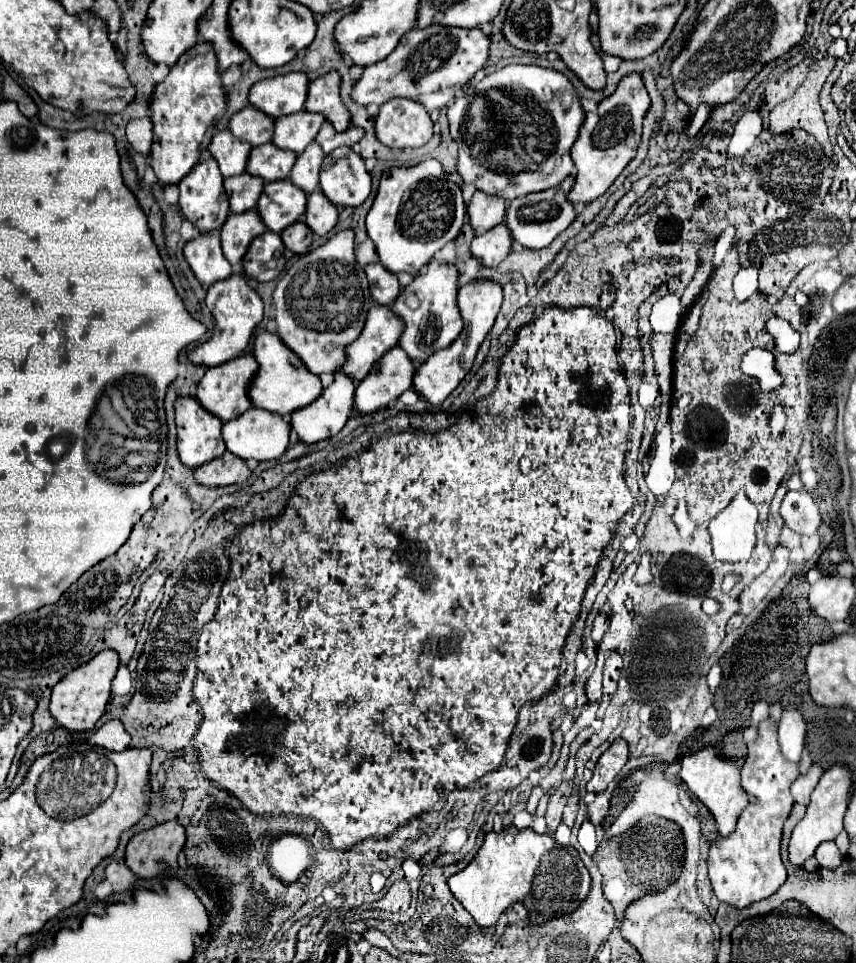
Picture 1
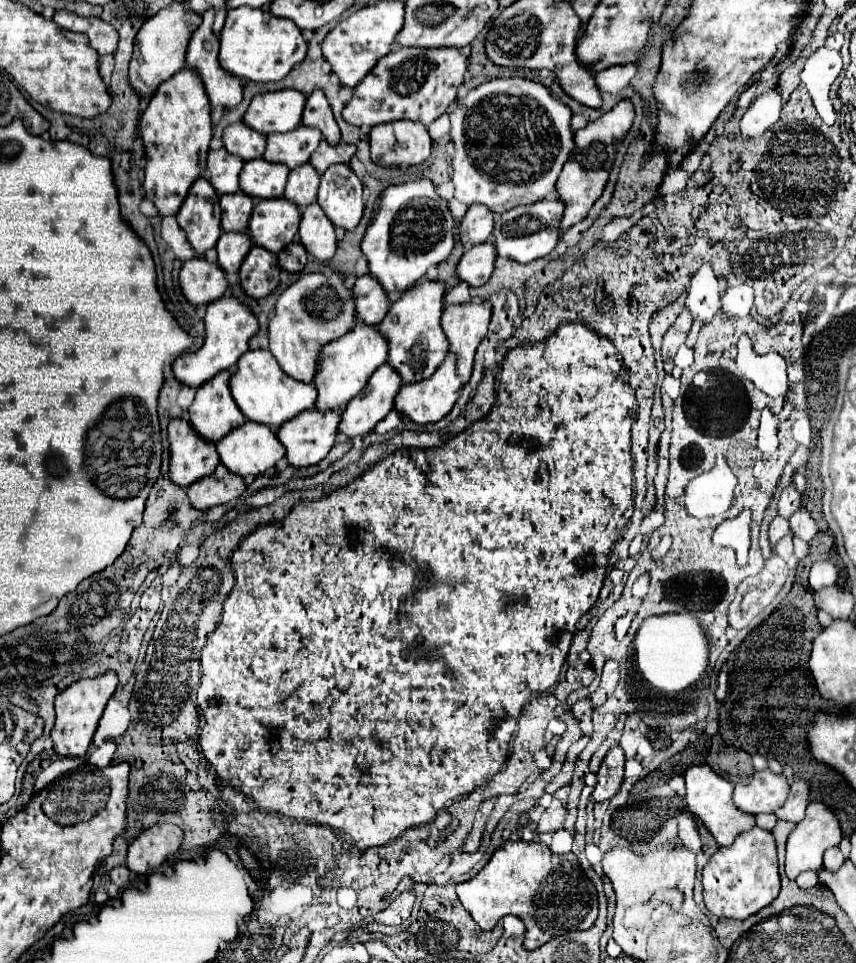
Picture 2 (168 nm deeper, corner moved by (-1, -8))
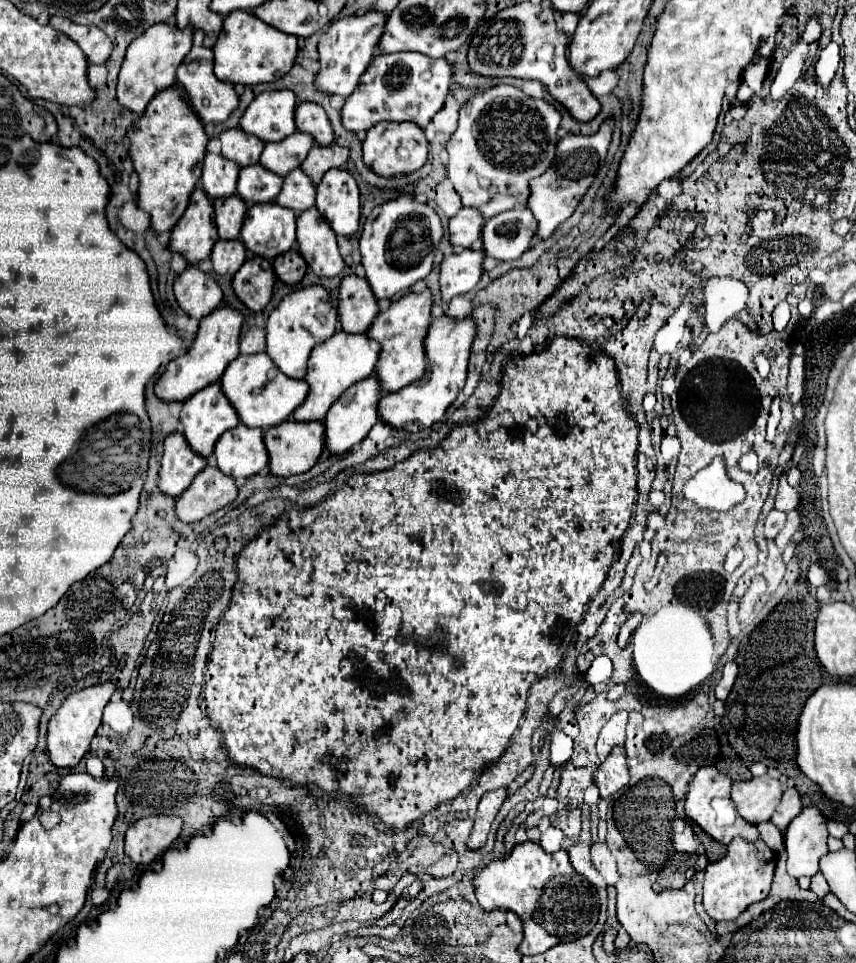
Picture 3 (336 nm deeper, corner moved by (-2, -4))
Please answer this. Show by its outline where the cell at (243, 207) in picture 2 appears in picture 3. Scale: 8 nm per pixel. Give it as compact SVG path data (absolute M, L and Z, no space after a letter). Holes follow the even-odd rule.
M224 196L214 200L214 210L216 210L216 226L218 226L218 236L222 240L234 240L240 236L240 226L244 222L248 204L238 196Z

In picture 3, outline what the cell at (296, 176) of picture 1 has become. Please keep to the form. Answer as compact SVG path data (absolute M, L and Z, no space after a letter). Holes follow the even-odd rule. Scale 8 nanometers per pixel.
M296 168L284 178L284 186L282 192L276 196L276 202L300 214L314 206L314 196L316 196L314 182L300 168Z

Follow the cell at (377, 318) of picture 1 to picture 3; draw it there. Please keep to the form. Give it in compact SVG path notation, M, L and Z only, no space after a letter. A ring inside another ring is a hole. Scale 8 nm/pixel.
M336 330L332 338L324 344L318 344L308 360L306 382L310 384L310 394L302 406L294 410L290 418L306 422L306 420L324 420L330 406L356 382L374 374L376 358L380 356L380 344L368 338L366 334L348 334L344 330Z

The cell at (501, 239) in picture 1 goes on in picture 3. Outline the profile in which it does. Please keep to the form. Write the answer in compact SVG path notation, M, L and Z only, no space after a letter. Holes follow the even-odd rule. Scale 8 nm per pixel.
M466 248L460 254L452 254L442 260L440 286L442 286L442 298L446 302L458 294L470 292L478 284L482 276L484 258L486 258L484 250Z

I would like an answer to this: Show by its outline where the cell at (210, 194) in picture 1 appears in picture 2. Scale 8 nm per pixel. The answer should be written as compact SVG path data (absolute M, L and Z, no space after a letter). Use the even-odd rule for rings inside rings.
M199 178L185 198L179 214L177 224L185 232L189 244L203 256L209 248L213 248L221 236L221 214L219 208L213 206L215 190L207 178Z

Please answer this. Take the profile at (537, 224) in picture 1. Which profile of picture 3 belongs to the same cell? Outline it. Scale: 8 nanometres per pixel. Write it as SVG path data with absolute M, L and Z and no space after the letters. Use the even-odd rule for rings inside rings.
M528 208L508 210L486 220L482 228L484 252L496 260L516 260L530 250L538 222Z

